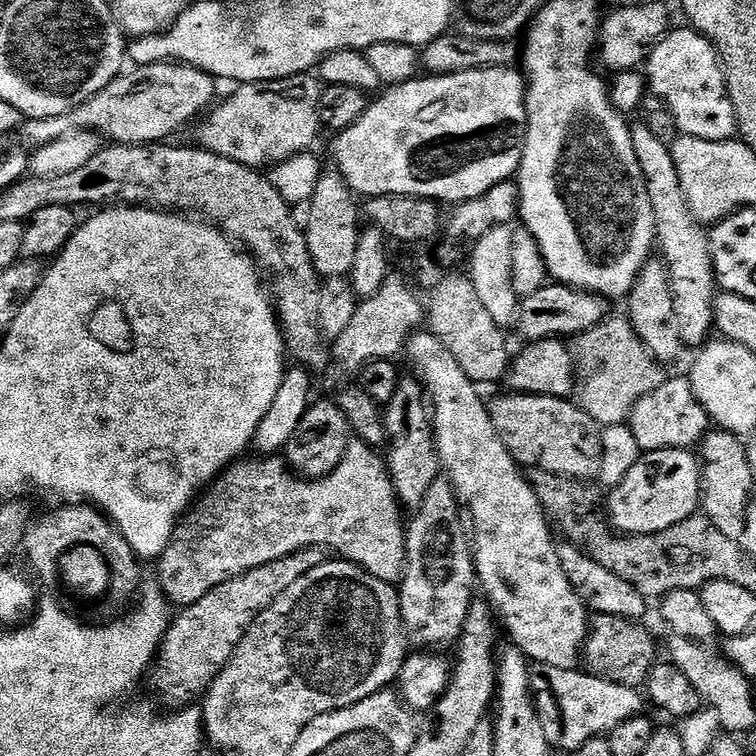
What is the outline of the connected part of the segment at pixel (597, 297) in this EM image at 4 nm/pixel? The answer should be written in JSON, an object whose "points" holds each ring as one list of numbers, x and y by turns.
{"points":[[552,282,542,290,523,297,519,301,518,329,525,341,551,340,553,338,579,337,580,333,590,330,595,324,609,319,609,297,598,292,586,292,583,288,573,288,559,282]]}

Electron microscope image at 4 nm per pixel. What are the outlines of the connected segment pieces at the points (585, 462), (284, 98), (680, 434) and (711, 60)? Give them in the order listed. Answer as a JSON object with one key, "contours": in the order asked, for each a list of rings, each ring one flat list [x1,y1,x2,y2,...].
{"contours":[[[513,393,487,403,492,424,510,455,521,467,541,467,566,477,599,477,603,456,602,428,579,405,565,397]],[[301,74,281,80,240,84,237,89,229,100,222,101,220,105,217,103,211,109,212,116,203,117,205,120,196,132,200,139,197,140,199,147,257,170,262,168,262,164,275,166,313,147,311,144,315,142,316,135,322,132,322,84,315,75]],[[689,377,665,379,662,386,638,402,628,419,641,451,664,448,691,449,699,445,710,428,710,417,693,394]],[[683,26,677,30,669,31,668,35,648,53,646,57,646,80,650,85,651,91,659,96,661,100,668,103,668,108,672,112,672,116,676,119,676,127,685,136,693,136,694,138,702,138,703,140,731,140,737,135,738,129,736,127,736,111,732,105,732,99,728,97,728,85,724,82,724,70,716,55,716,49,712,47,712,43,708,41,705,36,701,36,699,32,693,30,691,27]]]}

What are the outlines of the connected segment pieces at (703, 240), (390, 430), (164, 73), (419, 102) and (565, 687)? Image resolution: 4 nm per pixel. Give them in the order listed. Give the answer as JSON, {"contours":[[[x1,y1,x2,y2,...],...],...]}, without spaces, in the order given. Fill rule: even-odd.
{"contours":[[[643,122,633,123,631,129,634,154,638,154,638,166,642,166,642,174,646,178,654,236,657,241,660,239,659,255,667,264,672,279,674,314,678,318,680,343,687,347,689,344,692,350,696,350,713,335,716,323,718,285,712,265,710,236,705,225,696,221,686,202,671,147,665,141,659,140]],[[412,374,401,375,400,381,396,383,394,398,390,398,383,409,382,419,388,444,386,463,398,500,405,509,415,510,438,478,440,468,433,437,433,409,423,381]],[[164,61,131,70,130,74,112,79,98,94,63,116,28,120,22,128,25,138,37,148,54,141,62,131,83,130,94,131,117,144,159,143,213,103,215,77,191,64]],[[489,66,487,68,471,68,469,72,449,72,447,76,429,75,428,80,417,78,415,80,407,80,404,84,397,84,389,87,388,92,381,100,373,99,365,108,364,113,356,119,356,121,345,128,343,132,335,137,336,141,332,144,332,156,336,159,335,171,343,177,353,193,361,192,364,198,371,198,382,195,402,195,413,197,424,197,432,200,432,180,420,180,420,176,424,176,424,168,436,168,436,152,440,152,440,160,444,160,444,164,456,164,456,160,460,160,460,164,464,164,464,160,468,160,468,156,480,156,480,152,492,152,492,148,504,148,504,144,517,144,516,136,524,136,528,130,528,111,524,105,524,97,526,95,526,84,522,79,521,73,507,72,504,66]],[[551,668,547,671,548,691,545,692,545,698,541,702,539,699,538,708,541,716,540,721,543,736,551,747,556,748,556,746,559,746,562,750,576,752,588,739,607,735,616,729,622,721,641,715,645,711,645,697,637,689,612,683,609,680,593,676,584,670,581,672,576,668]]]}

